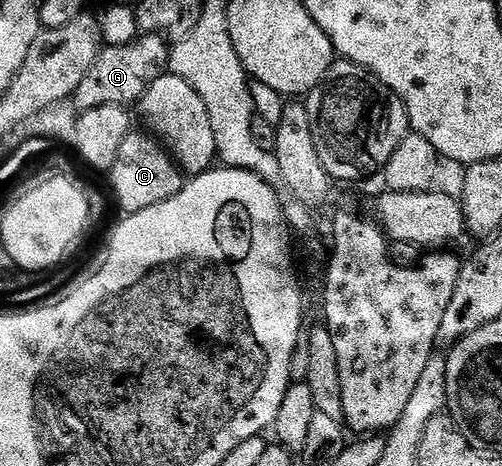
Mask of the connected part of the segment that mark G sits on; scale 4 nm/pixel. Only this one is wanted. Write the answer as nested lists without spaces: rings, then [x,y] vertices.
[[[142,35],[130,45],[106,45],[102,54],[92,63],[88,75],[84,75],[84,83],[76,87],[72,101],[78,104],[79,110],[85,111],[92,107],[108,107],[109,105],[124,105],[127,107],[138,103],[145,92],[167,72],[170,63],[171,46],[162,35]]]

